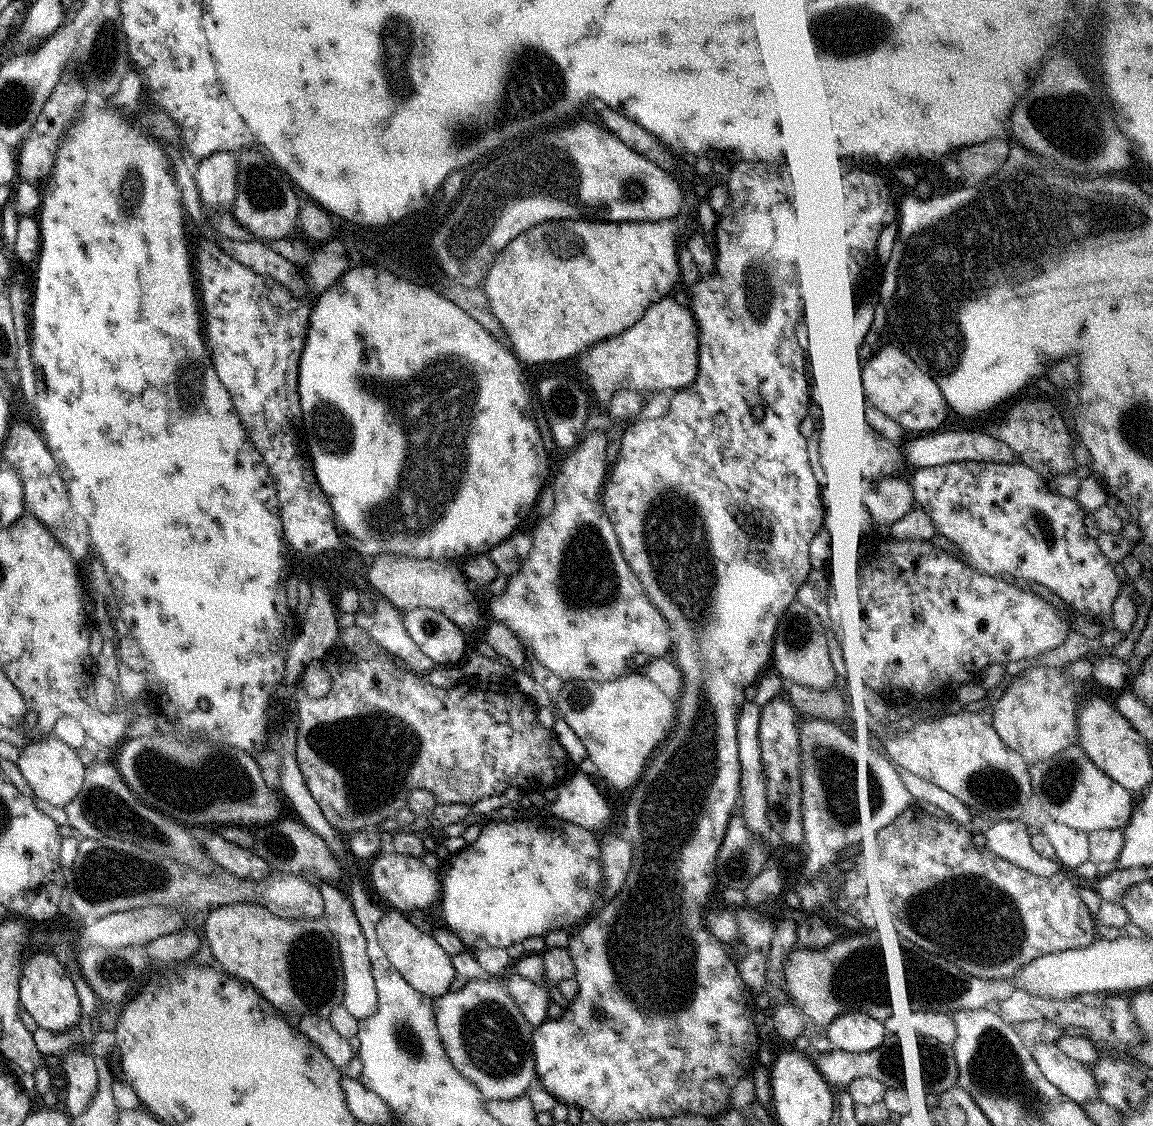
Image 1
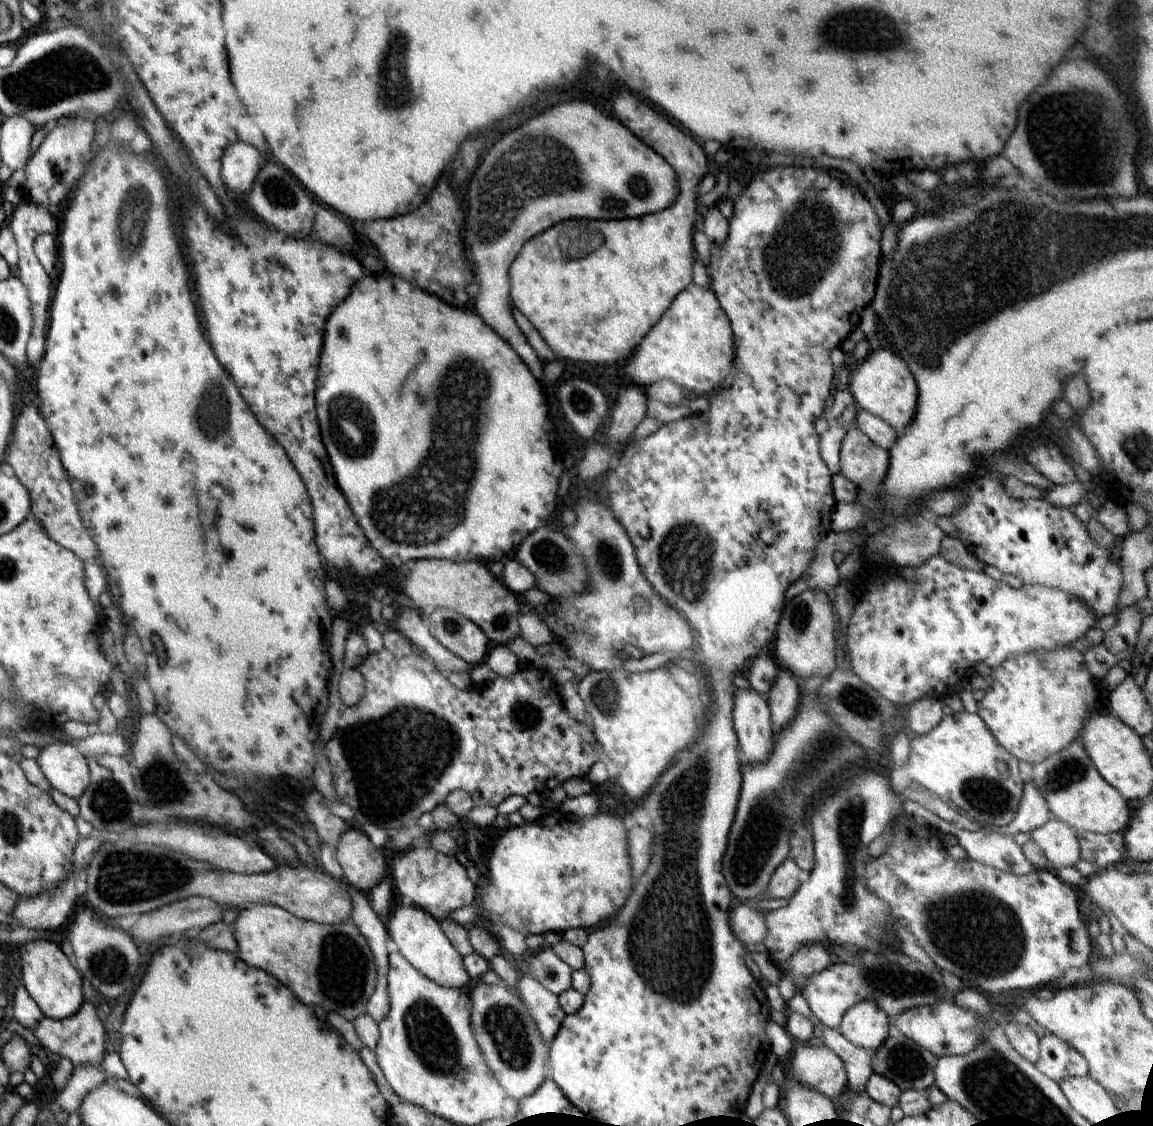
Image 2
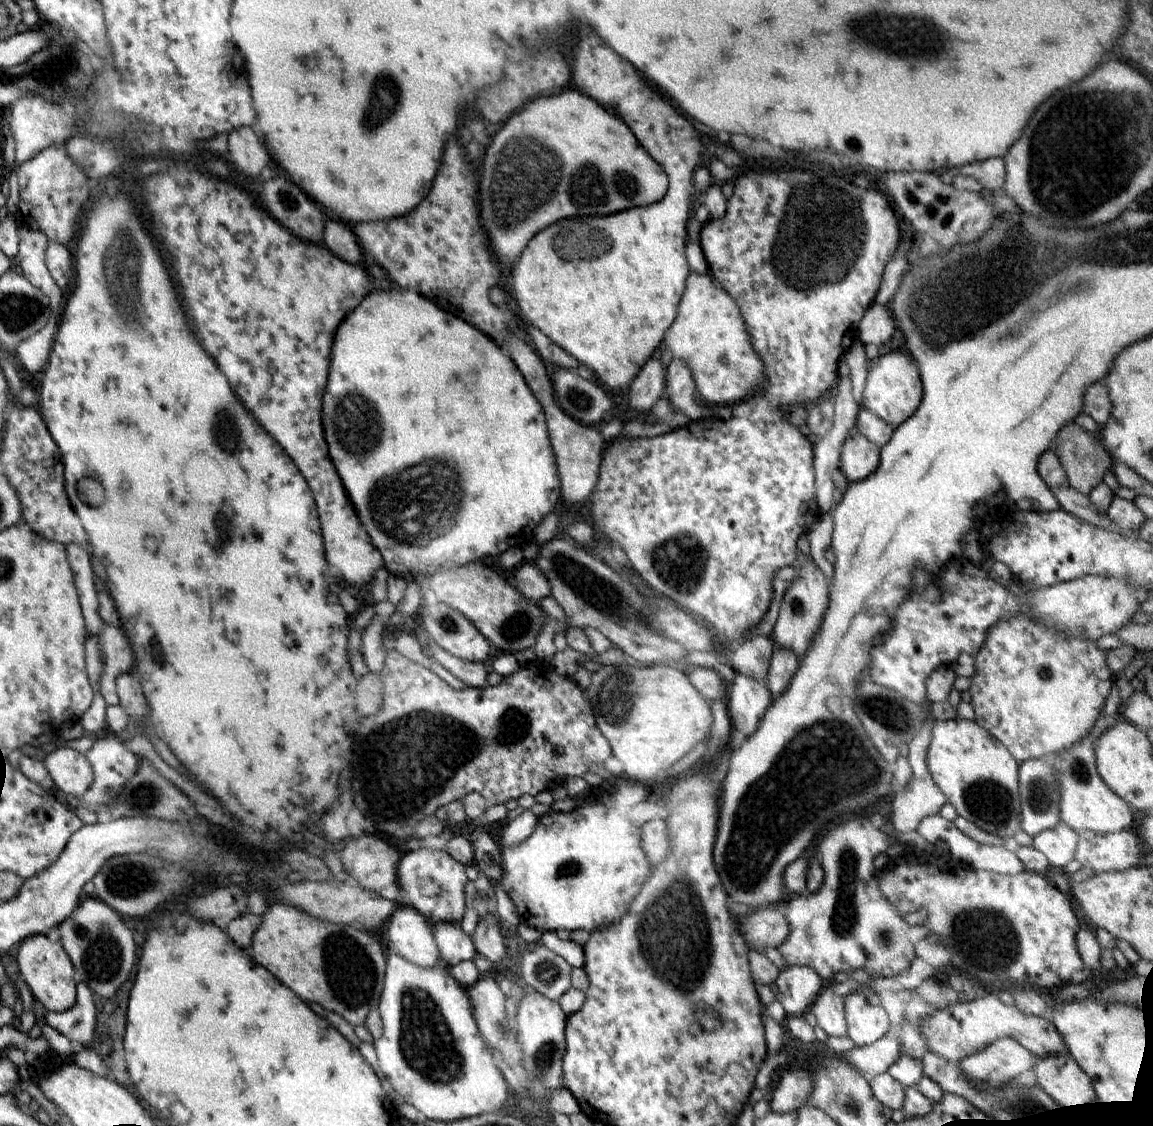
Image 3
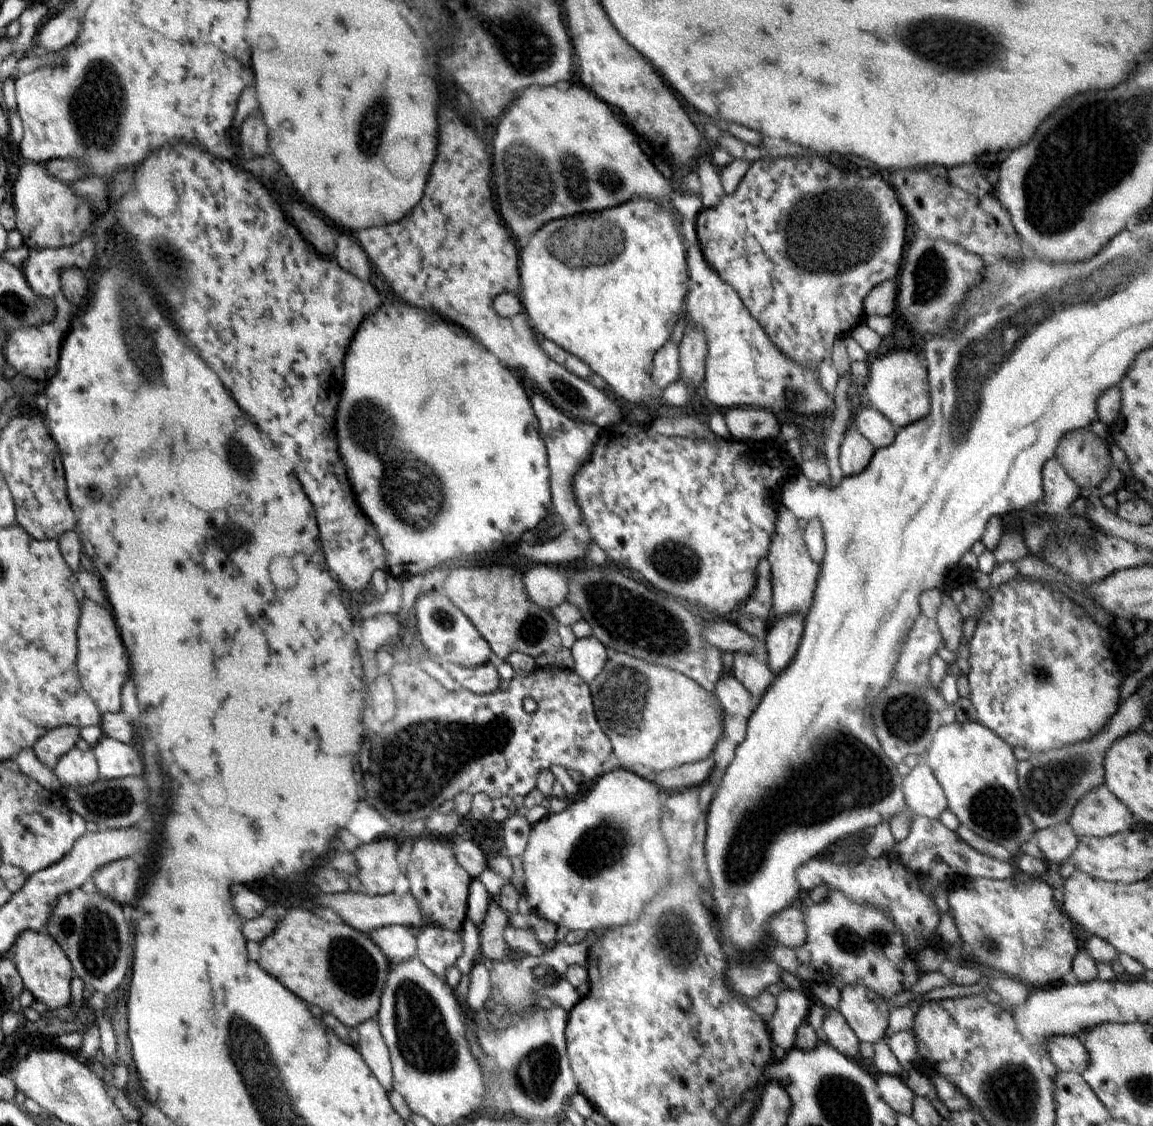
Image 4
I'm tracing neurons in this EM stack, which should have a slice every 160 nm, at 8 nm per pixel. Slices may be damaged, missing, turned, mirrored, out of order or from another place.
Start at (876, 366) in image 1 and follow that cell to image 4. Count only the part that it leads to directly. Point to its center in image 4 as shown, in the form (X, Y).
(898, 386)

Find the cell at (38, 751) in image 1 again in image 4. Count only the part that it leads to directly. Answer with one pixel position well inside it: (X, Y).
(78, 768)

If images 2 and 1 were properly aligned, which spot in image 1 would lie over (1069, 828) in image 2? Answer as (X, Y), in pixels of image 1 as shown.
(1074, 827)

